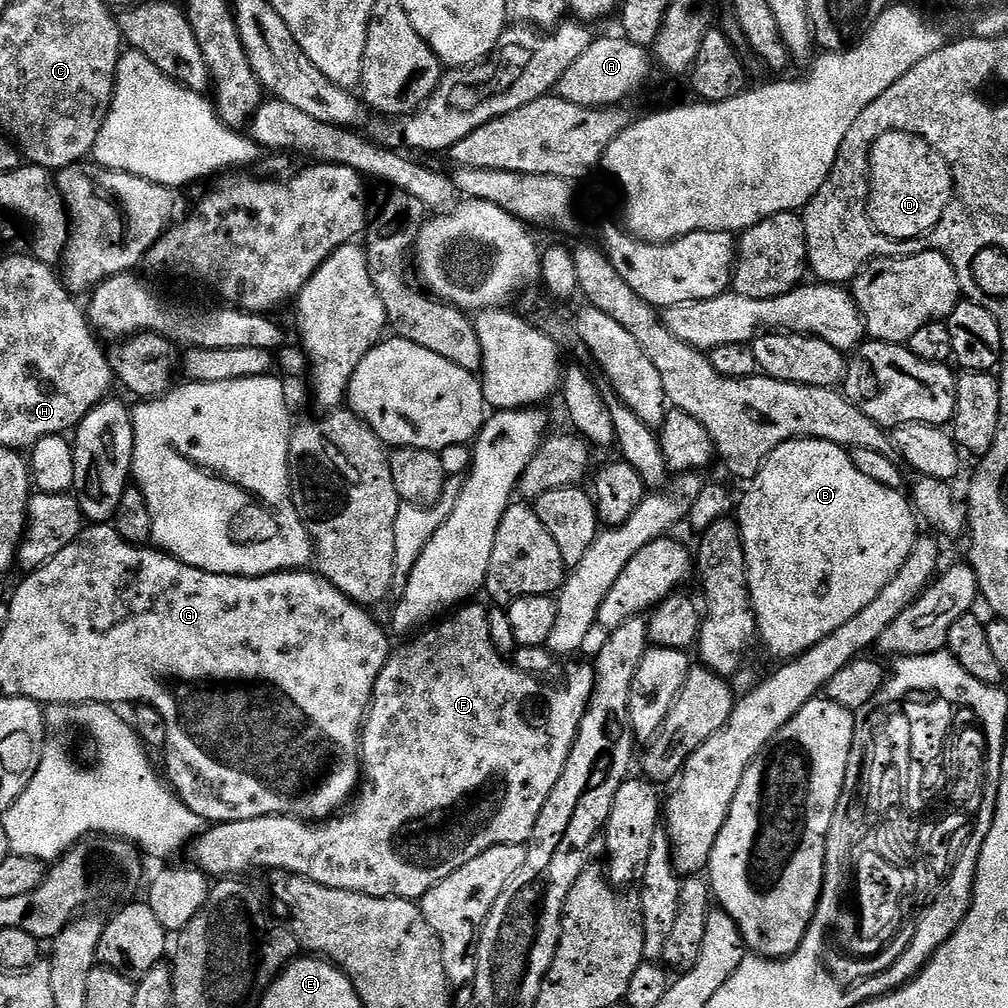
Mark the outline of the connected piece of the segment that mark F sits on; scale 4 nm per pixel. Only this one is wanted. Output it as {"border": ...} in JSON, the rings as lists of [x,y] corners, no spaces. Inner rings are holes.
{"border":[[[468,602],[457,607],[439,622],[413,635],[409,639],[413,640],[409,644],[402,645],[397,652],[395,649],[389,655],[386,666],[382,666],[382,674],[378,674],[378,682],[372,691],[372,702],[368,706],[368,714],[364,717],[364,726],[360,733],[360,758],[366,769],[366,779],[359,793],[360,801],[358,796],[355,803],[347,810],[323,822],[309,822],[300,820],[296,816],[263,816],[225,824],[212,824],[205,827],[192,841],[191,863],[212,878],[236,878],[241,875],[239,872],[248,872],[251,868],[273,868],[273,873],[304,876],[310,882],[330,886],[334,890],[350,890],[374,898],[393,896],[399,900],[419,901],[420,897],[425,896],[434,886],[438,886],[438,882],[450,878],[454,870],[462,870],[466,862],[474,862],[478,854],[503,844],[527,845],[534,834],[534,826],[542,814],[542,806],[546,806],[558,778],[562,778],[566,758],[570,758],[570,750],[580,729],[580,719],[586,714],[594,692],[596,670],[591,663],[572,664],[568,668],[564,688],[559,688],[556,684],[543,684],[540,681],[543,679],[520,671],[515,663],[509,662],[496,651],[494,642],[490,638],[489,609],[476,603]]]}

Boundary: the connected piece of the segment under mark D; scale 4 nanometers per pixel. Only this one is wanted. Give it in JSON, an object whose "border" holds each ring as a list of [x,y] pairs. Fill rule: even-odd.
{"border":[[[887,132],[868,154],[866,211],[872,228],[886,238],[919,240],[927,237],[952,200],[952,167],[920,136]]]}

